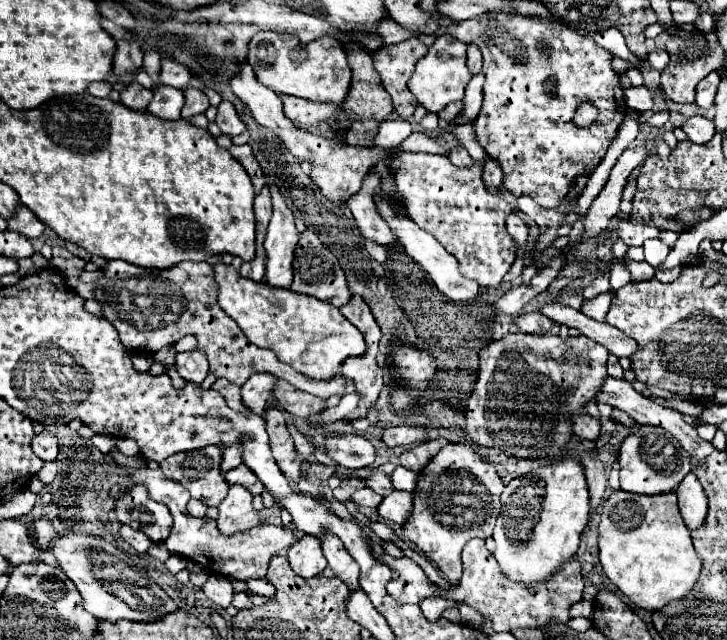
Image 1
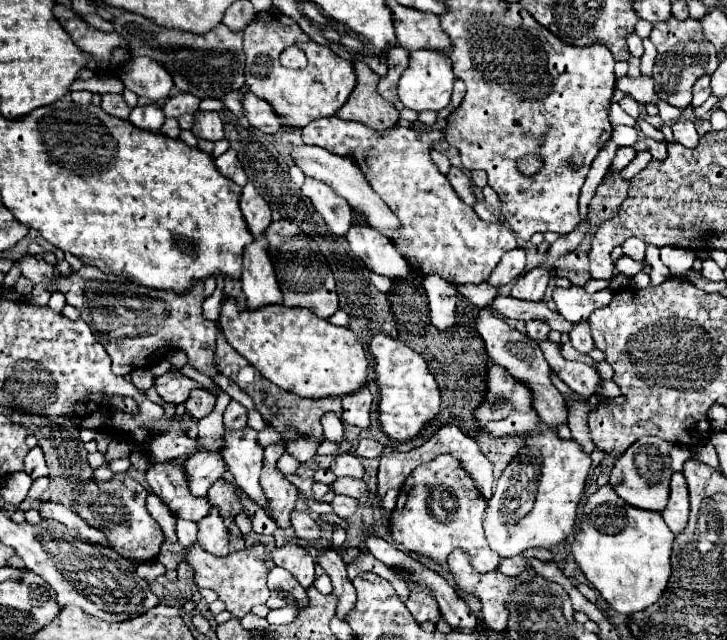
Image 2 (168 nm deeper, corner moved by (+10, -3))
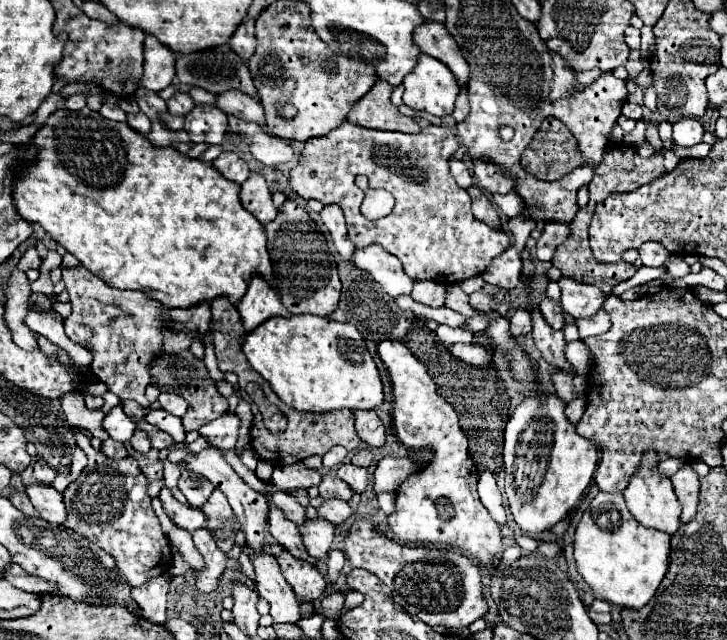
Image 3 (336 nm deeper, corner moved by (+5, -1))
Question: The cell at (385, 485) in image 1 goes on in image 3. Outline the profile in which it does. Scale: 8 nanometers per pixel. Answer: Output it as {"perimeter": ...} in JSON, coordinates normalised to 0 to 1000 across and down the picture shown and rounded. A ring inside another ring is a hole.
{"perimeter":[[[444,742],[444,752],[439,758],[439,770],[444,780],[464,777],[464,780],[475,780],[475,783],[480,783],[488,773],[486,764],[480,764],[480,758],[475,758],[475,752],[469,752],[461,742]]]}

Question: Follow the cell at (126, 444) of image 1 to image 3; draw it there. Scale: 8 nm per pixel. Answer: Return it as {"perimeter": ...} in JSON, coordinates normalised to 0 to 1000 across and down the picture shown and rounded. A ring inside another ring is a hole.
{"perimeter":[[[155,686],[142,689],[139,702],[142,702],[142,708],[144,708],[150,717],[172,717],[172,714],[175,714],[175,702],[172,702],[172,695],[164,692],[164,689],[155,689]]]}

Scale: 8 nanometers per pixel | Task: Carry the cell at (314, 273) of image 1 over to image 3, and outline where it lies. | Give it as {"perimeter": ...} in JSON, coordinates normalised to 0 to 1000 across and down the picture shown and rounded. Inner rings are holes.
{"perimeter":[[[392,314],[378,345],[365,352],[367,389],[376,411],[376,433],[387,458],[389,477],[400,489],[431,489],[450,495],[464,483],[469,464],[469,439],[464,411],[450,389],[447,370],[428,345],[425,333],[406,314]]]}

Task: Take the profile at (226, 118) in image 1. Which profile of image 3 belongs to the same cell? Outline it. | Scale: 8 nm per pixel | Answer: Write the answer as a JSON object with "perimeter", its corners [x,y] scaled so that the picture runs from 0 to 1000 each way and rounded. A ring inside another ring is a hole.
{"perimeter":[[[271,164],[254,180],[254,205],[265,223],[304,223],[312,208],[312,180],[293,164]]]}

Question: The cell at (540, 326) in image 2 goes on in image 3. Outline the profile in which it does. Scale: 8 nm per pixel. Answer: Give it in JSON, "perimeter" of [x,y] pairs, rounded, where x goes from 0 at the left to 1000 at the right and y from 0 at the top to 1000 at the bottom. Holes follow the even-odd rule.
{"perimeter":[[[747,467],[747,470],[741,473],[741,483],[744,483],[744,492],[750,495],[750,502],[752,502],[761,514],[774,514],[774,508],[777,508],[777,492],[774,492],[774,483],[772,483],[769,470]]]}

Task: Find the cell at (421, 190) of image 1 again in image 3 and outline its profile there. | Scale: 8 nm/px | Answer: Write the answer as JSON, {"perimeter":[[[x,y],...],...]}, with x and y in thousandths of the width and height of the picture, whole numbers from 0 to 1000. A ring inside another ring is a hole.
{"perimeter":[[[472,189],[464,202],[458,202],[458,208],[450,208],[447,214],[428,214],[420,223],[420,252],[400,267],[398,286],[403,298],[409,298],[417,311],[436,311],[444,320],[464,317],[475,333],[480,373],[488,380],[488,386],[521,380],[554,411],[554,420],[565,436],[593,436],[620,445],[662,430],[673,417],[673,408],[678,408],[686,395],[695,395],[695,389],[703,386],[703,370],[697,364],[689,364],[686,358],[678,358],[651,339],[642,298],[634,295],[618,273],[618,248],[629,236],[629,230],[631,220],[626,217],[626,208],[612,198],[590,195],[571,211],[563,211],[552,205],[505,202]],[[494,270],[508,280],[508,292],[530,295],[543,308],[543,323],[532,339],[521,345],[508,345],[497,336],[494,323],[499,314],[499,298],[488,289],[488,277]]]}

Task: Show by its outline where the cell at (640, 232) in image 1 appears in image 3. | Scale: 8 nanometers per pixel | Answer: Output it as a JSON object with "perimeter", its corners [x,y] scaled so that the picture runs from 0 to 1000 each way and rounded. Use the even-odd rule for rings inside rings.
{"perimeter":[[[884,380],[879,386],[879,402],[882,402],[884,414],[890,414],[890,417],[909,417],[915,411],[917,398],[920,398],[920,392],[904,380]]]}

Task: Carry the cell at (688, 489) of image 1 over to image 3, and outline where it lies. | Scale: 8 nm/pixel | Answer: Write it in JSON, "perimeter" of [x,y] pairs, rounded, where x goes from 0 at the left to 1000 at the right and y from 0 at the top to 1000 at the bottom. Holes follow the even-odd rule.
{"perimeter":[[[942,727],[937,736],[931,736],[926,745],[926,761],[928,761],[928,773],[939,792],[937,802],[937,817],[948,817],[953,814],[956,802],[959,802],[959,783],[961,783],[961,745],[959,739],[950,733],[950,727]]]}

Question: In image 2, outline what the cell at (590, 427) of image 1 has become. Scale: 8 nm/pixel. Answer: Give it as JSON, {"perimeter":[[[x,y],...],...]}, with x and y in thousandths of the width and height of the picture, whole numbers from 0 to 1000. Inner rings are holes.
{"perimeter":[[[660,483],[652,502],[655,517],[660,520],[660,527],[669,536],[669,548],[671,558],[680,570],[691,573],[699,580],[699,586],[704,586],[713,598],[721,598],[729,611],[732,611],[732,636],[737,639],[737,645],[743,648],[743,655],[748,658],[751,667],[765,670],[768,664],[781,658],[781,633],[776,627],[776,620],[770,617],[770,611],[759,602],[757,592],[757,573],[754,567],[748,567],[748,558],[743,555],[743,542],[735,530],[729,530],[726,523],[715,520],[713,514],[702,511],[693,498],[677,492],[674,483]]]}

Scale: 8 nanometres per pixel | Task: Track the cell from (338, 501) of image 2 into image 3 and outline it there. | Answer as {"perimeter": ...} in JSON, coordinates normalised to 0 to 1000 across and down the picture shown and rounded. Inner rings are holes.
{"perimeter":[[[450,780],[439,795],[439,808],[458,817],[458,820],[466,820],[466,817],[475,817],[486,798],[480,792],[477,783],[469,783],[469,780]]]}

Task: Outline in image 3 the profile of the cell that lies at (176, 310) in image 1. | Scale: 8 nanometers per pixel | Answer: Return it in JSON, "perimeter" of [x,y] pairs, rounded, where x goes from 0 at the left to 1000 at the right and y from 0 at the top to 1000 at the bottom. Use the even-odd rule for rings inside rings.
{"perimeter":[[[114,414],[98,420],[84,417],[89,452],[100,467],[100,489],[89,498],[89,520],[109,539],[128,545],[128,583],[158,614],[166,627],[183,623],[197,636],[205,636],[199,605],[205,602],[205,570],[210,558],[224,545],[224,517],[230,508],[227,492],[232,483],[216,477],[194,455],[166,455],[150,448],[133,430],[122,427]]]}

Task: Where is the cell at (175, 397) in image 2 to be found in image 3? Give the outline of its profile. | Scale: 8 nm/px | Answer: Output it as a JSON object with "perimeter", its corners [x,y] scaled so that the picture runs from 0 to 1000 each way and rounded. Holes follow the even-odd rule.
{"perimeter":[[[221,614],[219,617],[219,630],[227,642],[232,642],[235,648],[243,648],[243,652],[252,652],[257,645],[257,633],[254,633],[254,623],[252,620],[243,620],[241,614]]]}

